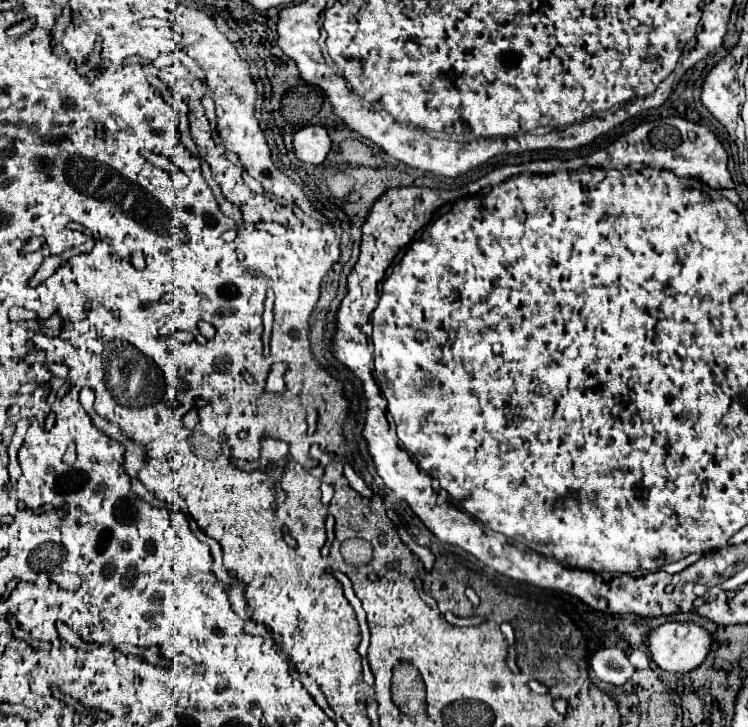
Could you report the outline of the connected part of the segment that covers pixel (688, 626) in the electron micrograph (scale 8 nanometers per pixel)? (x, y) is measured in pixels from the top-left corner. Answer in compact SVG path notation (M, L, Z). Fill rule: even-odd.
M665 623L649 633L653 661L665 671L693 671L711 651L713 635L697 623Z

